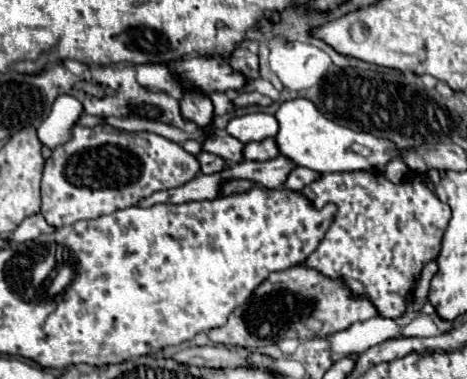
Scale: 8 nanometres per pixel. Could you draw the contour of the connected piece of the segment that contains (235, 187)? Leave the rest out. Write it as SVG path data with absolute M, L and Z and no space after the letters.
M229 180L227 184L223 184L221 194L223 196L231 196L231 194L239 194L239 192L247 192L251 190L253 184L249 180Z

